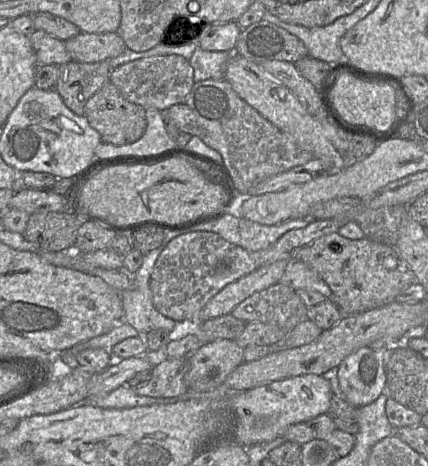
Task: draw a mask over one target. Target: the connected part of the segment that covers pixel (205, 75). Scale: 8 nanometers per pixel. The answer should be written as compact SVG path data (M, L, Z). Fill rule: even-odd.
M197 47L189 60L195 83L207 79L224 79L227 63L233 55L234 52L206 51Z

